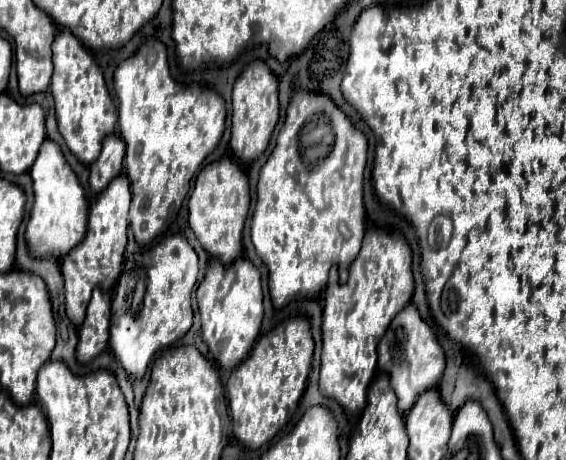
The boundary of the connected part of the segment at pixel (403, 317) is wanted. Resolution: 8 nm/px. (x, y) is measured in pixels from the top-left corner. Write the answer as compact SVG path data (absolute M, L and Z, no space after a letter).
M408 304L402 312L396 314L396 318L390 322L384 338L378 344L378 368L380 372L388 374L390 386L398 398L396 406L402 414L410 412L410 408L418 400L418 394L424 394L424 390L438 388L440 378L444 374L444 366L446 356L434 332L420 318L418 310L412 304Z

